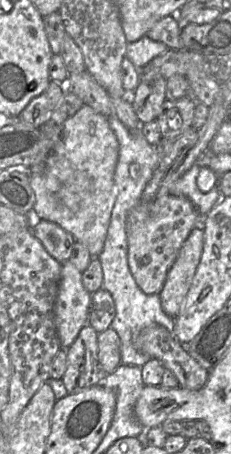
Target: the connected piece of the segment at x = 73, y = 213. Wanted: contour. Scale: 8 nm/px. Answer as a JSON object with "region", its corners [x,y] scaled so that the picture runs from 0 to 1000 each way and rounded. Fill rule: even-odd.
{"region":[[[364,229],[277,269],[255,308],[199,348],[186,372],[169,381],[134,383],[130,407],[152,427],[152,480],[251,493],[307,513],[329,531],[359,535],[403,568],[420,568],[450,544],[502,438],[494,381],[511,348],[515,315],[472,278],[468,258]]]}

